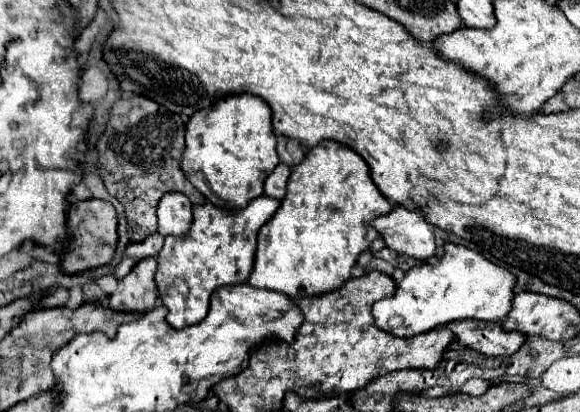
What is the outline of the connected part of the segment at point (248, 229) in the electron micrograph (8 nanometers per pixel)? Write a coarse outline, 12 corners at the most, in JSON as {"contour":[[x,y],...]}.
{"contour":[[279,200],[193,206],[191,236],[167,236],[155,284],[187,328],[215,288],[245,284],[259,228]]}

